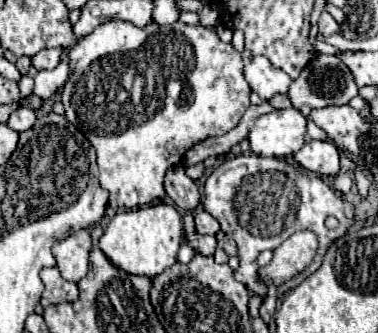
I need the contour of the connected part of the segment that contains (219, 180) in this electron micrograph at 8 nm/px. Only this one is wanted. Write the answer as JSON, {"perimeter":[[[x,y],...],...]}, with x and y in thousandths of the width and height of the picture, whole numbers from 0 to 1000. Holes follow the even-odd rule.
{"perimeter":[[[630,465],[603,483],[593,483],[582,502],[561,514],[561,526],[540,550],[540,628],[577,658],[593,700],[603,700],[624,736],[630,736],[630,772],[635,802],[619,814],[619,832],[640,844],[667,880],[698,892],[704,850],[688,844],[688,796],[683,796],[683,760],[698,748],[730,748],[746,724],[757,724],[772,700],[820,688],[841,706],[841,754],[831,784],[788,826],[746,850],[741,862],[709,859],[706,889],[738,889],[741,880],[778,868],[794,856],[820,820],[841,808],[852,790],[852,772],[873,730],[910,706],[931,670],[931,622],[921,604],[910,604],[878,562],[868,562],[847,526],[778,508],[767,489],[725,471],[683,471],[683,465]],[[868,646],[884,646],[899,664],[894,694],[873,694],[857,682],[857,658]]]}

